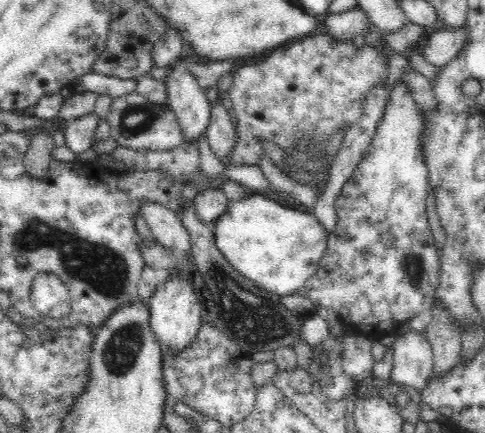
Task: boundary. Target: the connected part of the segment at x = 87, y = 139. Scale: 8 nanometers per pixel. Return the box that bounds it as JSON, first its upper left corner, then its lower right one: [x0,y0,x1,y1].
[64,112,100,154]

